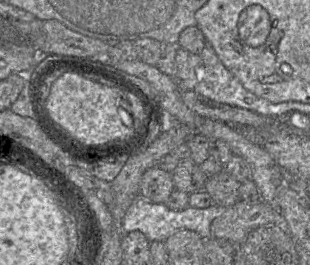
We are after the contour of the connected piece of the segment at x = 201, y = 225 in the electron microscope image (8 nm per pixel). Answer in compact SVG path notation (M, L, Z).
M139 193L125 212L122 219L122 232L140 231L150 242L164 242L177 230L189 229L197 232L203 239L208 239L211 237L212 221L222 214L225 208L213 203L207 208L195 208L188 205L182 210L173 210L164 203L152 202Z

